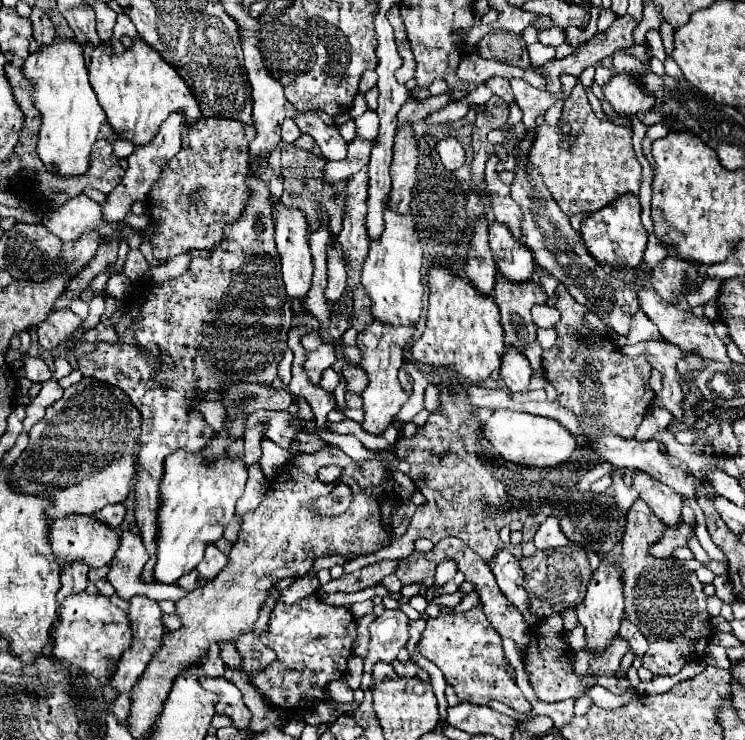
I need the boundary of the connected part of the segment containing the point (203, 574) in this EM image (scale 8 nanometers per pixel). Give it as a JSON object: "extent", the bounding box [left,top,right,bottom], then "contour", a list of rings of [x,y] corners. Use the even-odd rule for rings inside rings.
{"extent":[197,544,227,580],"contour":[[[207,544],[207,552],[205,552],[205,558],[203,562],[197,566],[197,572],[199,572],[199,578],[201,580],[213,580],[221,570],[223,570],[223,564],[227,564],[227,556],[217,550],[215,544]]]}

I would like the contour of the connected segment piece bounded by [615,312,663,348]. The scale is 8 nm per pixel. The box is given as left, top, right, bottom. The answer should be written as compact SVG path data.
M641 312L639 316L635 316L635 320L631 320L631 332L629 336L617 336L615 342L619 348L623 348L625 344L637 344L637 342L643 342L643 340L663 340L657 326Z

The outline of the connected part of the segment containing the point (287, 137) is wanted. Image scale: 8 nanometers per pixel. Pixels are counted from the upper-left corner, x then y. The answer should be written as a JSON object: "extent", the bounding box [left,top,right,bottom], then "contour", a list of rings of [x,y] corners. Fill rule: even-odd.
{"extent":[281,118,301,142],"contour":[[[287,118],[287,120],[283,122],[283,126],[281,126],[281,138],[283,138],[283,142],[293,142],[293,140],[297,140],[299,136],[301,136],[301,130],[297,128],[295,120]]]}

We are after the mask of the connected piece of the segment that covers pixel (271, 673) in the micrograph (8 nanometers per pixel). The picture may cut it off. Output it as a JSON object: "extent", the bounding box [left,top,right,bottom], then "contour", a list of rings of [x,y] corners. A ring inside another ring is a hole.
{"extent":[251,594,357,712],"contour":[[[311,594],[295,604],[275,604],[273,612],[271,612],[271,620],[267,624],[267,630],[261,634],[261,642],[275,650],[277,660],[273,664],[269,664],[265,670],[257,672],[251,676],[251,684],[255,688],[261,690],[261,694],[265,696],[265,700],[275,706],[281,708],[285,712],[293,712],[299,708],[307,708],[307,704],[313,698],[315,702],[323,702],[327,700],[327,686],[333,680],[339,680],[345,670],[347,670],[347,658],[353,652],[353,640],[357,638],[357,624],[353,624],[353,616],[347,608],[335,608],[325,604],[323,600],[317,598],[317,594]]]}

